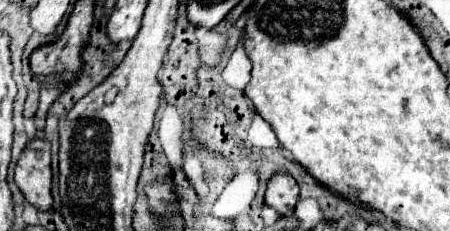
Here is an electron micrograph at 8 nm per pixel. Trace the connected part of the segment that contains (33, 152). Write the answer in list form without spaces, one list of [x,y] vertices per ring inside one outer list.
[[[34,137],[28,141],[16,163],[18,189],[30,205],[36,209],[48,209],[52,205],[52,171],[50,171],[50,143],[44,137]]]

